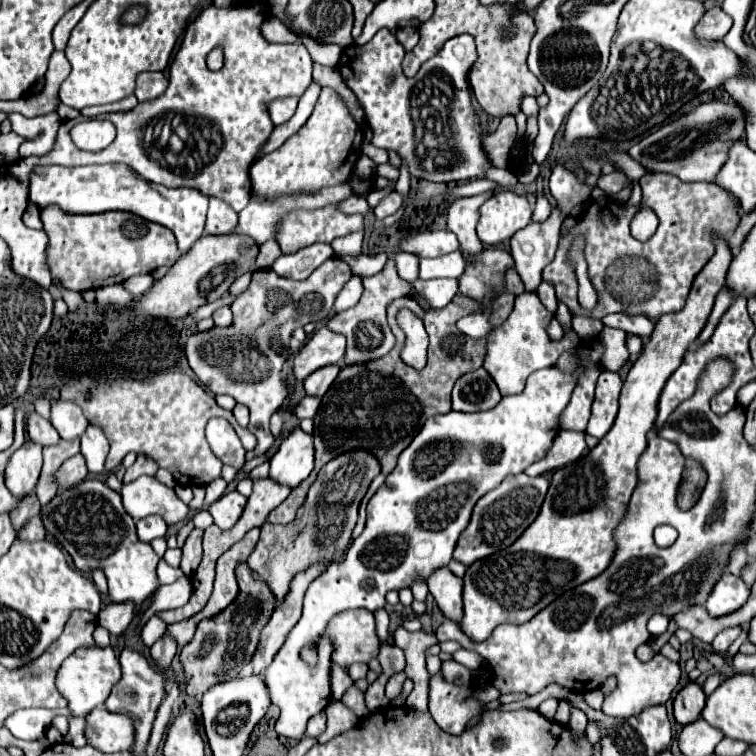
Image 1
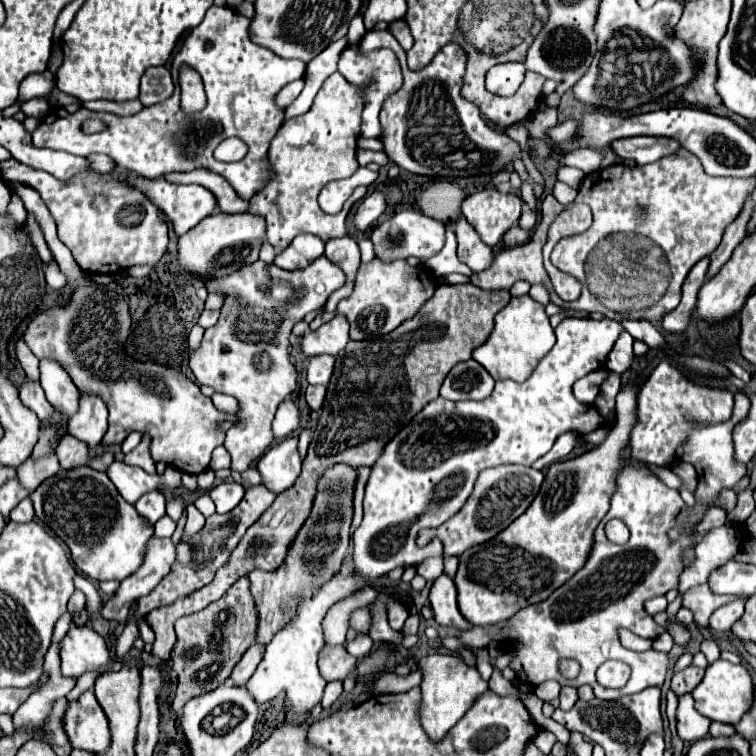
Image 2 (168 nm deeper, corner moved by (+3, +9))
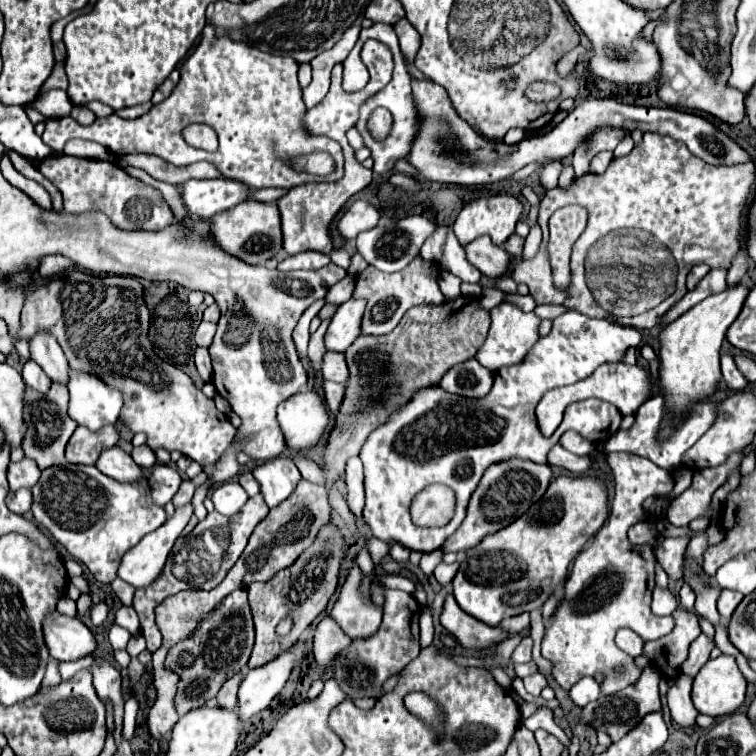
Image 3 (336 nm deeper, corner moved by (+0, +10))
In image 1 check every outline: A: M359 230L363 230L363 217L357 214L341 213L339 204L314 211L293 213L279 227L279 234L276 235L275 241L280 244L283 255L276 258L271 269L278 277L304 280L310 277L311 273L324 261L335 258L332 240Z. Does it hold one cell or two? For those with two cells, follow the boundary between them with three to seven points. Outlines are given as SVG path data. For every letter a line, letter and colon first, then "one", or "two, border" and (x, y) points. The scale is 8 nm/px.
A: two, border (331, 244), (321, 241), (314, 242), (293, 252), (283, 254)

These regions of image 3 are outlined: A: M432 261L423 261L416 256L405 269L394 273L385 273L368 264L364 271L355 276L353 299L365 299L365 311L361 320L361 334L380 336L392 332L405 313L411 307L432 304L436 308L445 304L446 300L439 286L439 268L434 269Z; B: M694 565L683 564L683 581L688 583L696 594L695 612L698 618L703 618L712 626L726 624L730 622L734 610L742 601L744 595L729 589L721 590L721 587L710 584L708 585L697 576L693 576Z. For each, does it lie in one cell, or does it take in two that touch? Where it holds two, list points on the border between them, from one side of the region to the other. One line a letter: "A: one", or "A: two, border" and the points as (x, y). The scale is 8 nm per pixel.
A: one
B: two, border (721, 590), (716, 600), (716, 608), (724, 622)

